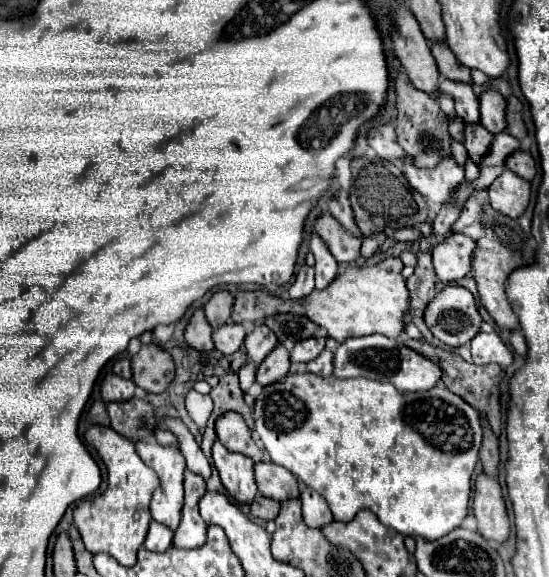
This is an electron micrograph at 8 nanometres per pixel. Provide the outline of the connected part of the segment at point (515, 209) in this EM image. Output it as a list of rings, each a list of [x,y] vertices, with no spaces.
[[[504,170],[494,184],[490,184],[488,192],[492,208],[510,218],[518,218],[530,202],[530,182],[510,170]]]

